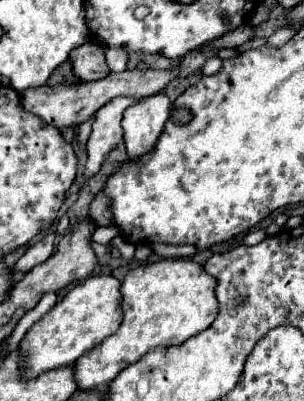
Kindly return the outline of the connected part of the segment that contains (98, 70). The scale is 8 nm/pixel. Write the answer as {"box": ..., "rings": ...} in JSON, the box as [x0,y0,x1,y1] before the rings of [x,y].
{"box":[69,40,109,80],"rings":[[[97,40],[75,48],[69,54],[69,62],[73,66],[73,74],[79,80],[101,80],[109,74],[105,64],[105,48]]]}

